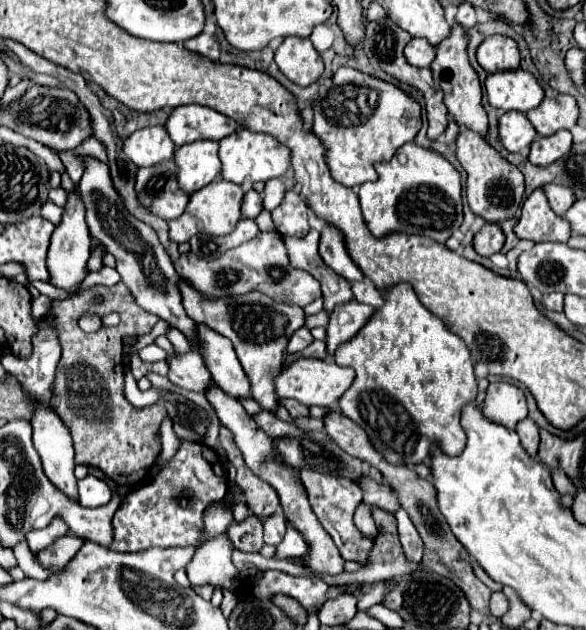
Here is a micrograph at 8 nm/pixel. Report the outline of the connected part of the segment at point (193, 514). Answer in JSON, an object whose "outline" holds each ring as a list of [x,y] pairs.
{"outline":[[[181,442],[181,448],[159,474],[145,486],[135,488],[123,500],[113,516],[115,540],[111,550],[141,552],[153,546],[189,546],[203,536],[205,508],[221,500],[227,493],[228,482],[219,456],[201,442]]]}

